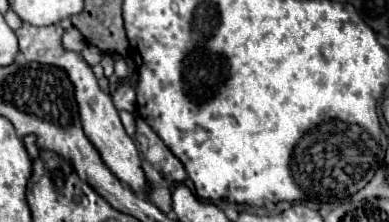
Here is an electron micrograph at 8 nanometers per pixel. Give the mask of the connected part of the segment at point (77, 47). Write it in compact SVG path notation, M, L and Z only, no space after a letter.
M71 27L71 29L67 29L67 31L63 33L63 47L65 47L67 51L81 53L81 49L83 49L85 45L87 45L87 43L85 43L83 35L81 35L75 27Z

